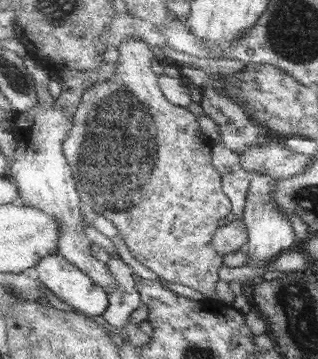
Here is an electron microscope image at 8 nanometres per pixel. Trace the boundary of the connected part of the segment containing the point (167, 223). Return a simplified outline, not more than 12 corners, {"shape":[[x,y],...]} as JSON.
{"shape":[[142,39],[86,88],[77,189],[159,278],[216,297],[232,201]]}

